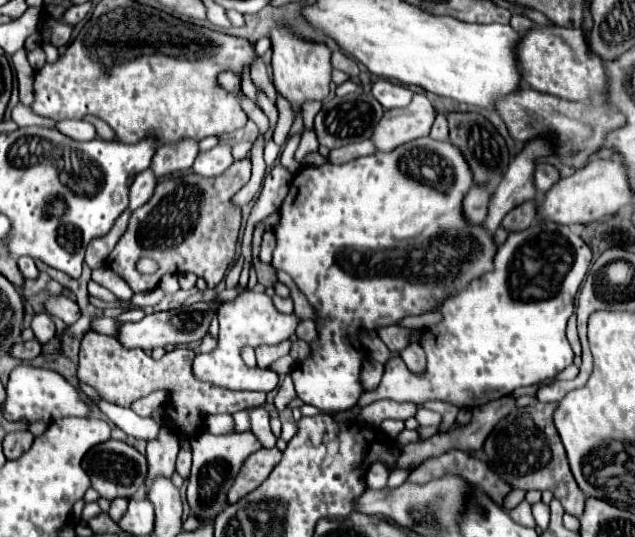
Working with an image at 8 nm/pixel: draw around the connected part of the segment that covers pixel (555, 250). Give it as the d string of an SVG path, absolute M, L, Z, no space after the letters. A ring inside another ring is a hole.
M543 222L539 226L533 224L523 232L509 234L509 238L499 246L495 254L493 270L473 280L455 296L449 296L441 306L441 322L421 332L419 344L425 350L427 359L425 374L415 376L407 370L399 356L391 358L385 364L381 384L377 386L377 390L365 392L361 406L377 398L391 398L409 400L417 406L427 400L441 400L451 402L459 408L469 408L509 396L513 390L537 384L543 378L557 376L561 370L573 364L573 350L567 342L565 326L569 316L573 314L573 298L587 274L589 262L589 246L577 234L573 234L569 226ZM429 330L433 330L435 342L430 342Z

